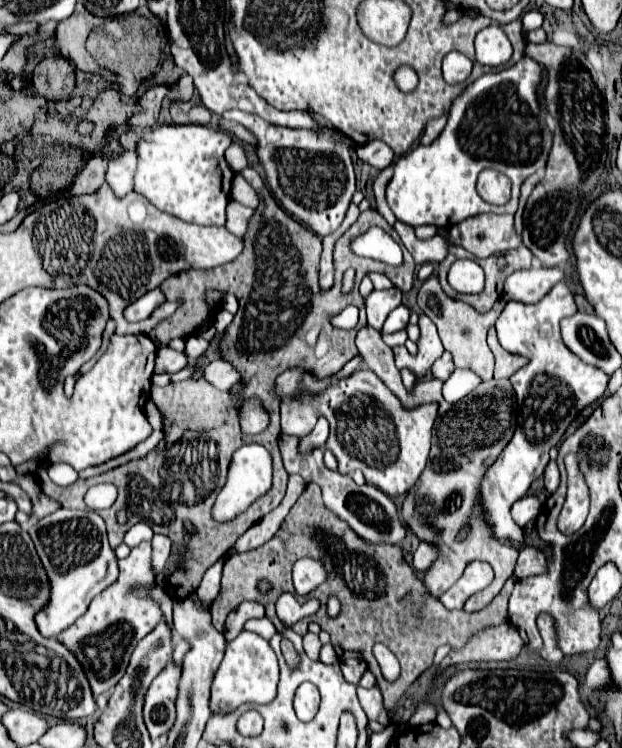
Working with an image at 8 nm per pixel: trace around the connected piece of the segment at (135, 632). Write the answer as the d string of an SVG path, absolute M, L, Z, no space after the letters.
M141 542L131 550L131 554L119 560L119 578L93 598L89 610L75 620L67 630L57 634L57 640L79 660L93 696L109 692L117 680L125 674L131 652L137 642L147 636L163 618L155 602L143 600L141 596L131 596L131 584L153 584L155 572L151 568L151 542Z

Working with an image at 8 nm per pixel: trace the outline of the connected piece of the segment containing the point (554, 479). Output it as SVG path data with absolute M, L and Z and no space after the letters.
M553 460L547 464L543 476L545 476L545 490L549 494L553 494L557 490L557 486L559 486L559 470L557 470L557 464Z

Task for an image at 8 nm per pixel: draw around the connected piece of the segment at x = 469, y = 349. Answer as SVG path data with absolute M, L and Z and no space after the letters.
M433 274L423 282L423 286L417 294L417 304L419 304L421 312L427 314L435 322L444 349L453 354L457 368L471 368L471 370L479 372L479 376L483 380L493 378L493 354L487 346L487 334L503 311L506 305L505 300L498 300L490 311L479 313L461 300L447 298L443 288L439 286L437 276Z

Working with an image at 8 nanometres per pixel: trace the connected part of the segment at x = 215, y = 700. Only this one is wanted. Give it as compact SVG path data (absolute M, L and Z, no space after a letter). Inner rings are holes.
M243 630L233 642L227 644L225 658L215 674L211 686L211 712L233 712L239 704L255 702L267 704L277 696L279 664L269 642L255 632Z

